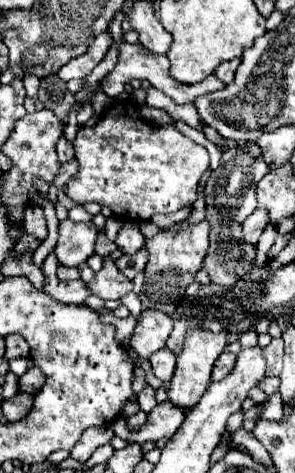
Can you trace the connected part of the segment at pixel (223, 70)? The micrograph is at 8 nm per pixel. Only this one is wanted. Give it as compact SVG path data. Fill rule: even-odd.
M240 59L226 61L226 63L222 63L214 73L216 73L224 83L232 83L232 81L234 81L234 77L236 77L236 69L238 69L238 65L240 65L240 63L242 63Z

